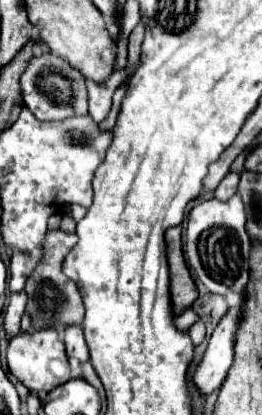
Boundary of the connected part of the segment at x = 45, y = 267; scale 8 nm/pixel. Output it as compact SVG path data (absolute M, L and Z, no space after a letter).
M47 231L45 255L25 285L25 291L29 295L27 313L33 319L33 329L43 329L43 327L63 329L67 325L77 325L83 321L85 307L81 301L81 293L77 285L69 277L65 277L65 273L61 271L63 259L67 257L67 253L73 249L75 243L77 243L77 235L69 235L63 231Z

